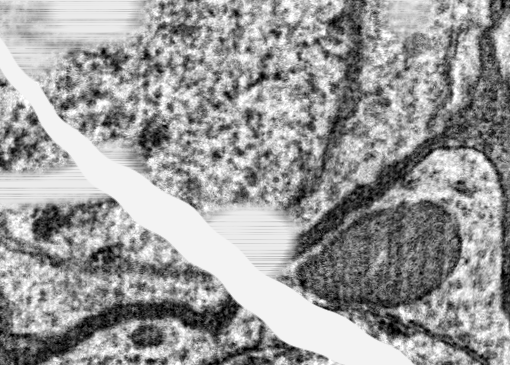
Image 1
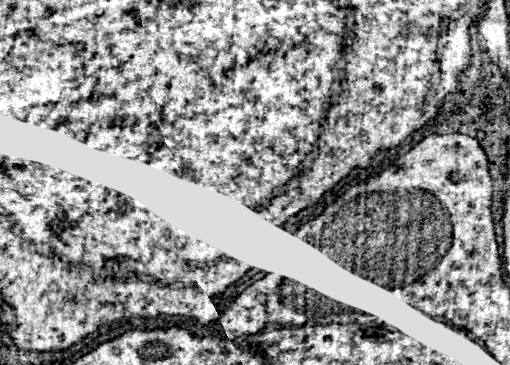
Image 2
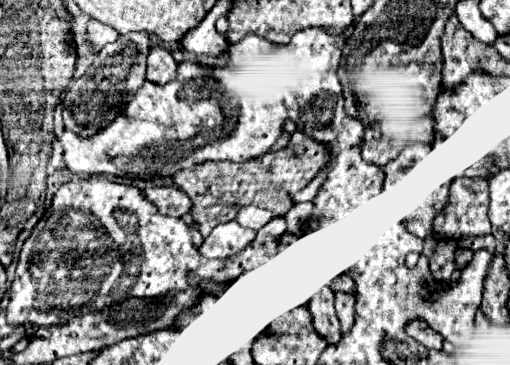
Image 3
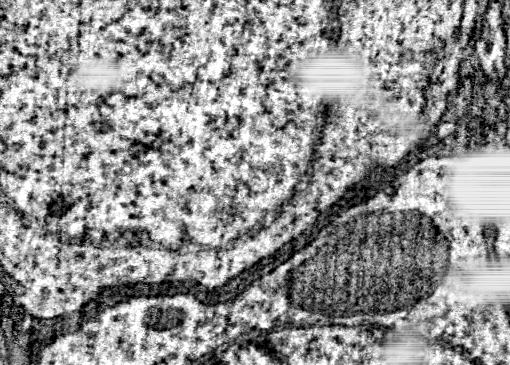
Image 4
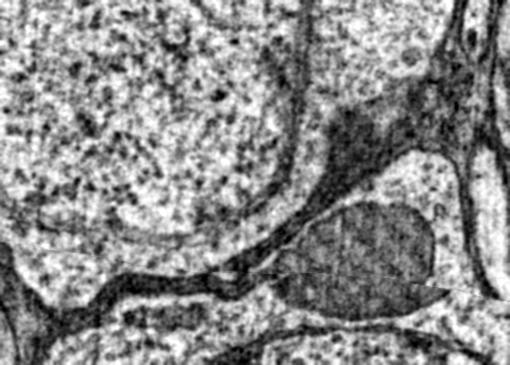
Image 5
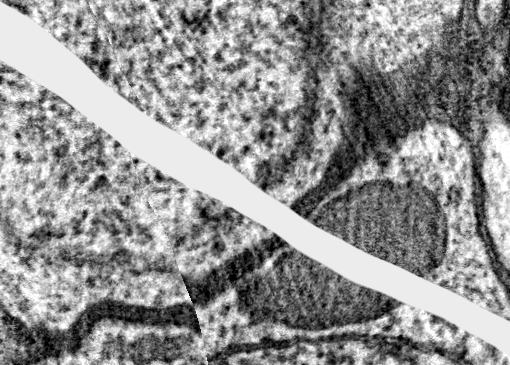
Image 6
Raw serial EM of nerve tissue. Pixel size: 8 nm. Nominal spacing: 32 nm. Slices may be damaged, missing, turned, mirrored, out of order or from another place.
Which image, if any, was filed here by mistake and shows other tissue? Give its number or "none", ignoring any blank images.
3

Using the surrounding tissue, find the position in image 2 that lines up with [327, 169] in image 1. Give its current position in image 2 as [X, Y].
[324, 153]

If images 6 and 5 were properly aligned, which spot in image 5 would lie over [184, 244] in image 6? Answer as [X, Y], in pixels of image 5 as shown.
[182, 241]

